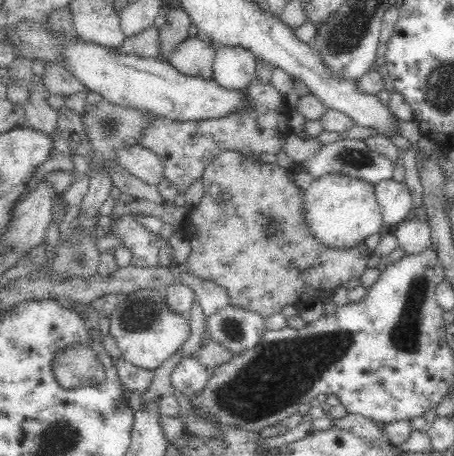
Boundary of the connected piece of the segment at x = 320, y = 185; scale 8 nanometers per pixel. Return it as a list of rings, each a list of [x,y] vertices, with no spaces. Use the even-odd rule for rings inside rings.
[[[331,172],[319,176],[304,190],[306,221],[314,237],[326,245],[354,246],[383,225],[380,203],[374,193],[374,184],[356,176]]]

